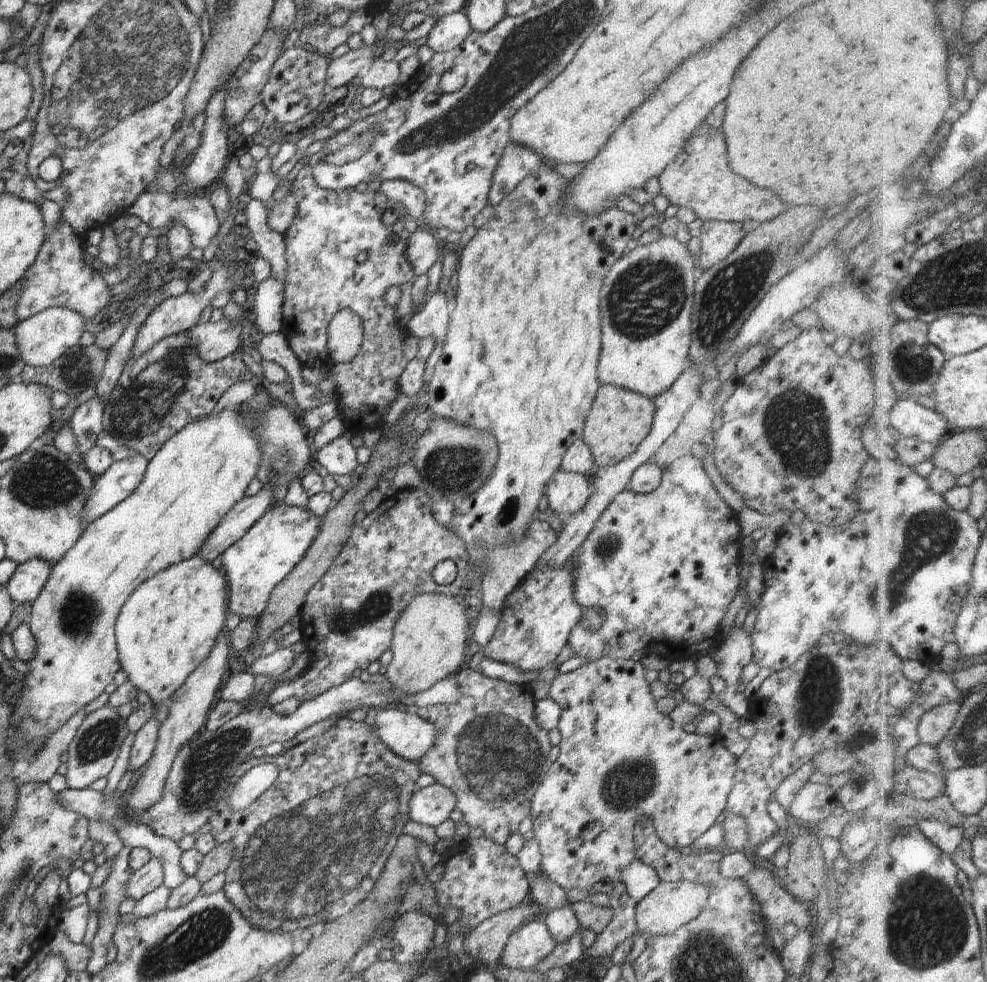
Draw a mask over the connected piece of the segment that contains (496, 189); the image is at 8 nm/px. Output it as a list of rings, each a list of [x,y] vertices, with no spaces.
[[[509,141],[498,160],[492,177],[488,202],[496,206],[506,194],[511,193],[527,174],[542,164],[542,158],[527,146]]]

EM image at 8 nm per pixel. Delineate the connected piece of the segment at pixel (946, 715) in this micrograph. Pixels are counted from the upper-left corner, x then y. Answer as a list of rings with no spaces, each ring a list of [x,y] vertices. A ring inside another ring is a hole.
[[[961,701],[947,702],[926,712],[919,726],[923,742],[939,745],[954,728],[962,707]]]

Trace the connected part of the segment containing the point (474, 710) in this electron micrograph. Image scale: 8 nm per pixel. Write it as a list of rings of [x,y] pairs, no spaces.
[[[462,667],[462,670],[457,670],[457,684],[458,688],[462,692],[461,699],[456,704],[441,704],[432,705],[429,707],[416,707],[413,709],[414,713],[421,716],[424,720],[431,722],[439,731],[439,735],[436,737],[435,745],[428,750],[428,752],[420,757],[417,765],[422,773],[429,774],[434,777],[436,783],[448,787],[456,797],[456,809],[460,810],[463,814],[463,821],[468,826],[482,828],[484,830],[484,837],[492,839],[495,843],[505,846],[507,840],[514,833],[518,832],[518,826],[530,814],[531,811],[531,798],[539,787],[539,783],[547,773],[548,767],[551,765],[551,761],[548,759],[548,751],[551,748],[550,739],[548,738],[548,731],[542,730],[535,719],[535,700],[529,683],[522,683],[521,685],[511,684],[509,682],[502,681],[500,679],[492,679],[491,677],[485,677],[480,673],[469,669],[468,667]]]

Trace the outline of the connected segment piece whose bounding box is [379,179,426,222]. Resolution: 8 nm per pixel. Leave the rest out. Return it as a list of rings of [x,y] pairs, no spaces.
[[[386,179],[383,180],[379,190],[386,195],[386,198],[403,204],[408,219],[420,222],[425,214],[426,197],[419,186],[404,179]]]

